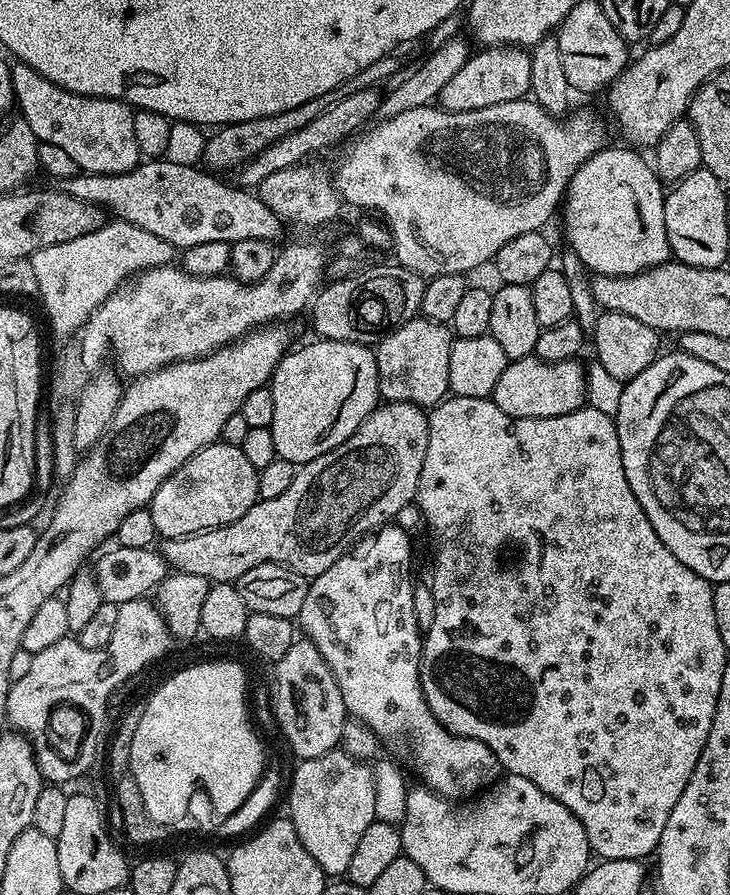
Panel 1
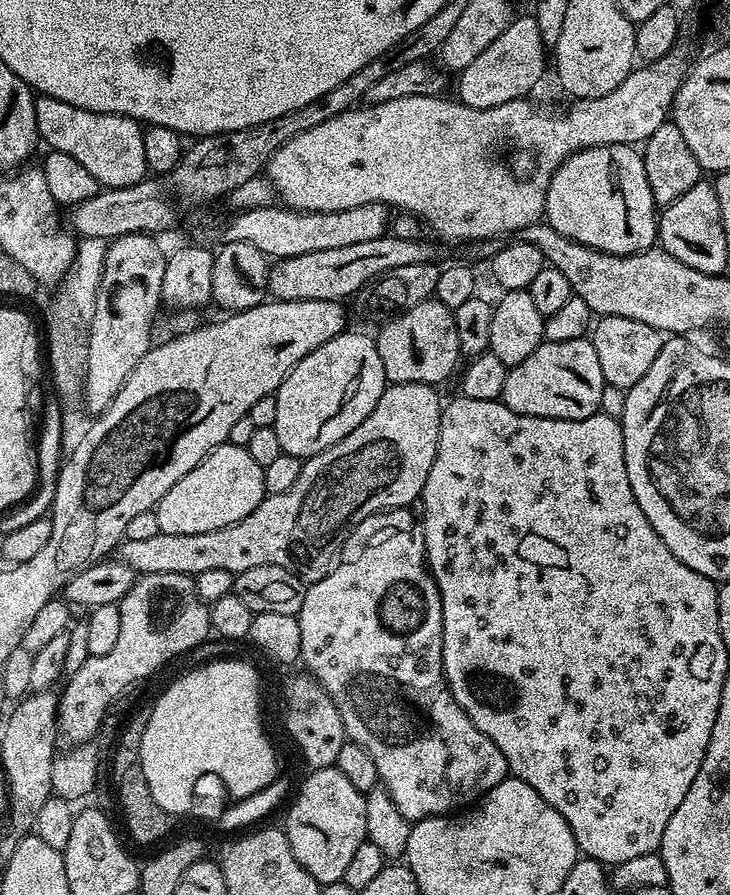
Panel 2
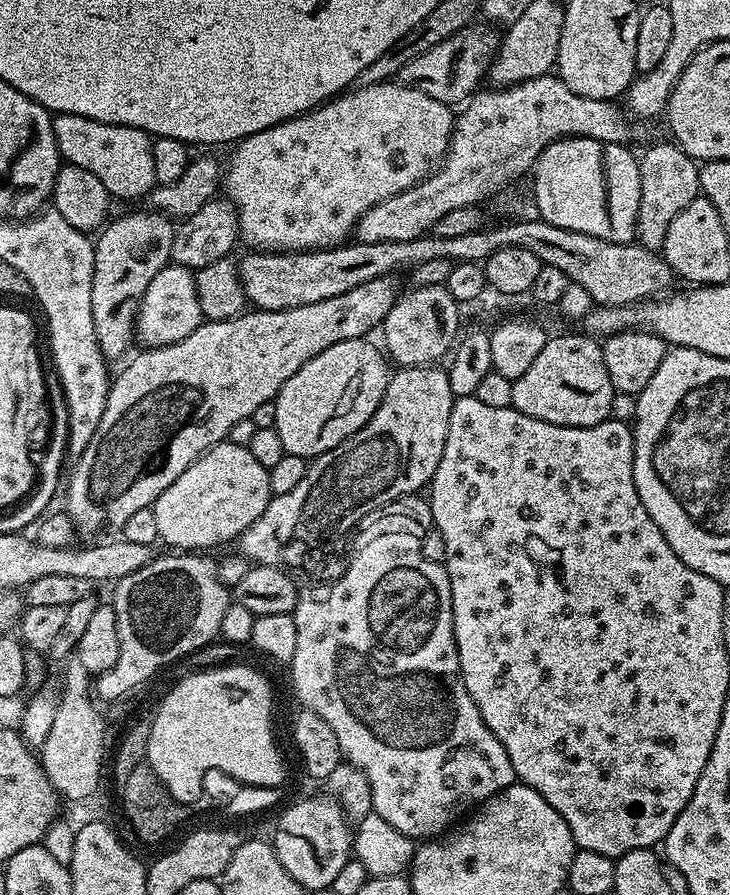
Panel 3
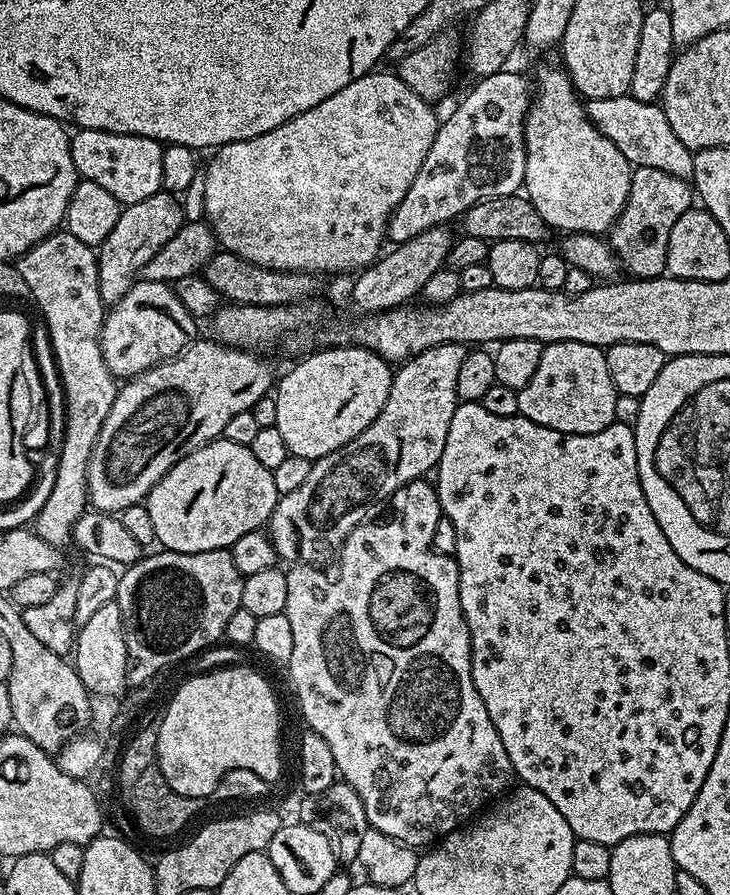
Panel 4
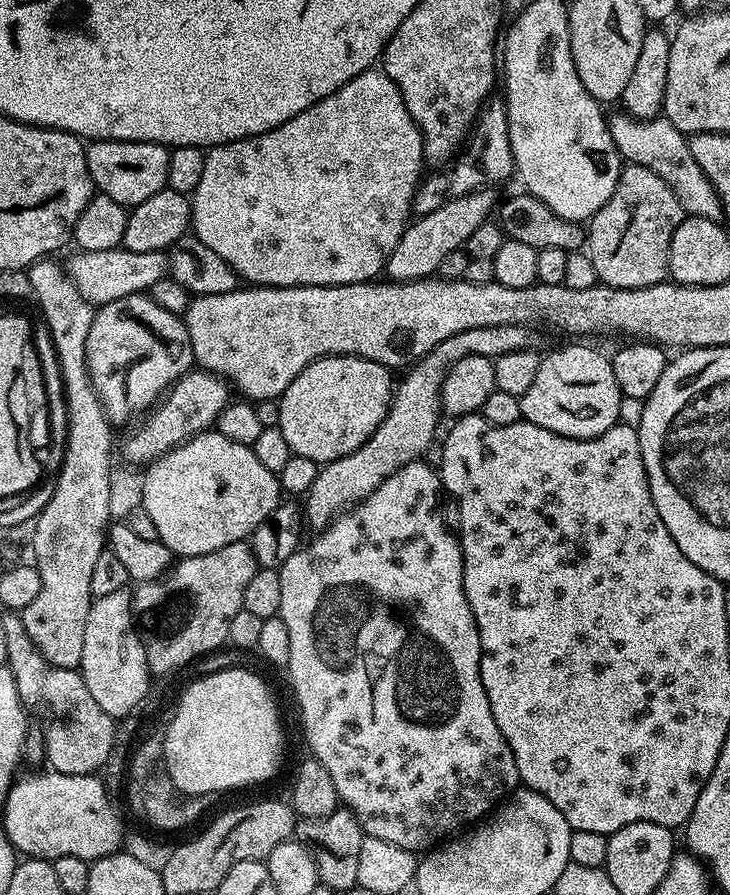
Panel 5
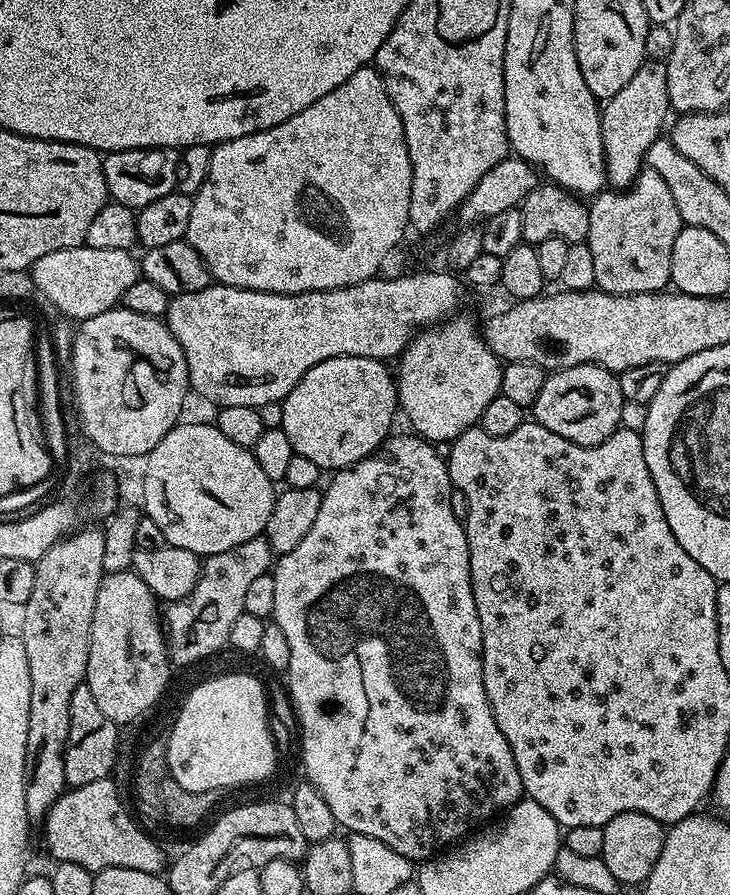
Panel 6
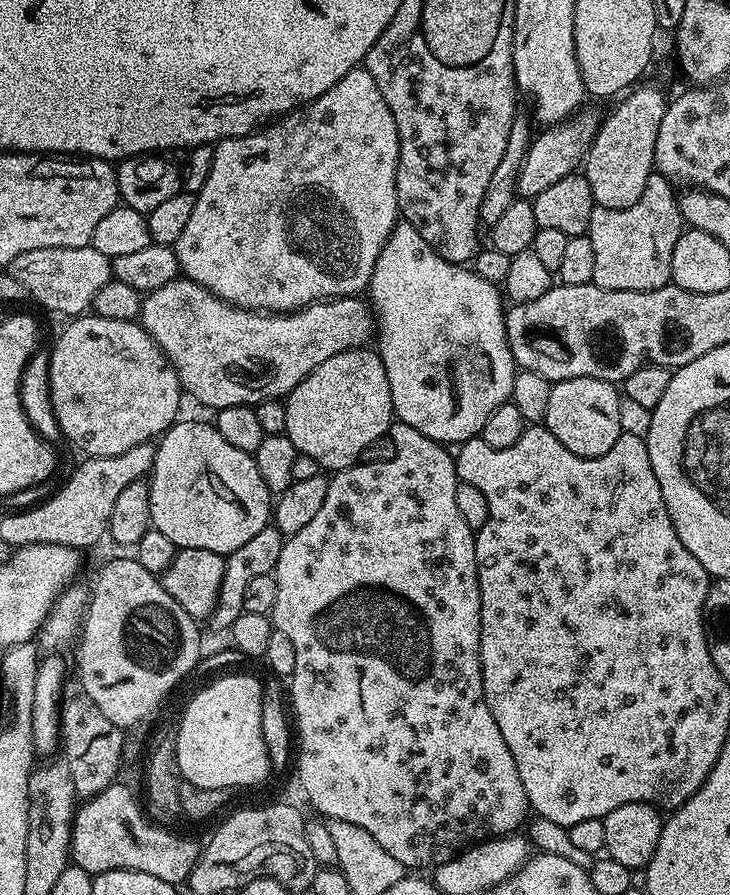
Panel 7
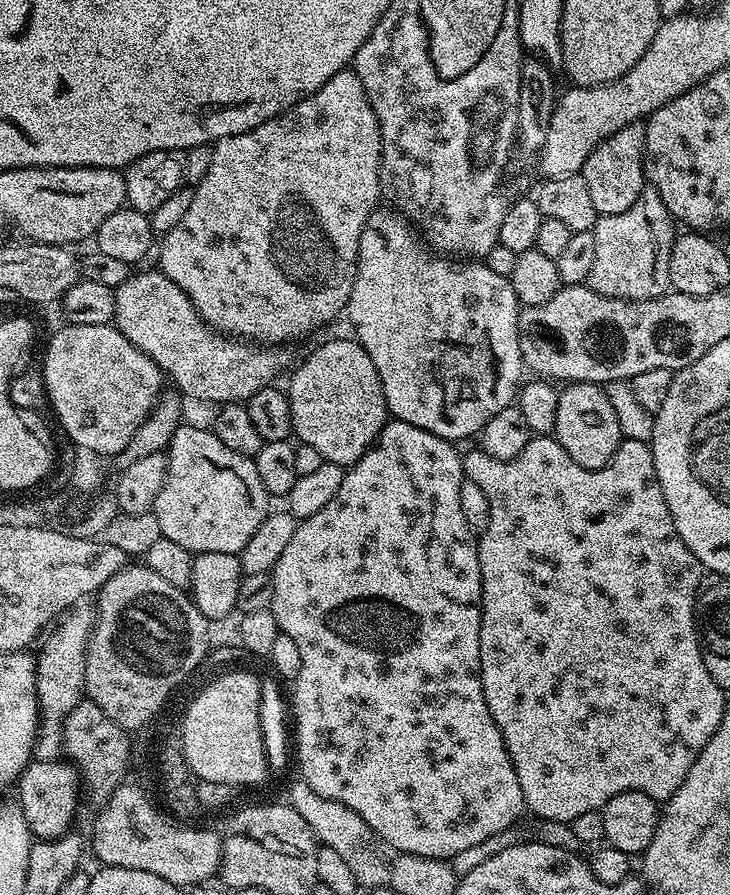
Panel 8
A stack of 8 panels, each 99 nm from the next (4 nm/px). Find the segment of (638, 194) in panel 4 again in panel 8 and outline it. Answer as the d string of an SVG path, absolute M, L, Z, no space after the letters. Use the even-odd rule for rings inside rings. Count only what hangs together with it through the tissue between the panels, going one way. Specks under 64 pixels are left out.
M645 186L638 202L622 214L600 216L594 234L594 266L586 286L603 296L619 300L649 300L669 291L670 250L678 235L672 215L666 210L666 202L658 190Z

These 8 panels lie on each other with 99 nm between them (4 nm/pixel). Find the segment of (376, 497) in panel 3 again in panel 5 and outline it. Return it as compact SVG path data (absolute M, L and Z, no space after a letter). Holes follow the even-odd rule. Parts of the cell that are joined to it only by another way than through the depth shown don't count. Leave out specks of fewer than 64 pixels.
M511 324L510 326L482 326L482 330L462 330L462 334L454 334L454 338L446 338L446 342L438 342L434 350L416 361L399 377L392 394L392 405L388 408L388 416L374 430L374 434L358 450L349 456L338 458L334 462L321 467L318 478L314 478L314 486L302 497L302 516L312 530L327 528L341 512L347 512L354 504L360 504L386 478L390 478L402 466L411 460L419 460L424 451L432 444L436 436L436 427L442 421L440 406L440 387L444 375L449 368L467 356L487 356L495 358L528 348L527 327Z

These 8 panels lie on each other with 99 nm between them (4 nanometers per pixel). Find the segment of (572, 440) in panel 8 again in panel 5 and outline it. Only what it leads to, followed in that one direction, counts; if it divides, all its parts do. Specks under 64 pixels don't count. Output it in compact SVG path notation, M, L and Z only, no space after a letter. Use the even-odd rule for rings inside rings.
M568 342L565 348L558 348L549 356L545 355L538 366L538 374L534 378L530 390L519 396L523 419L529 420L534 426L542 426L542 430L550 430L554 434L562 434L566 438L589 440L595 436L606 434L620 419L620 398L618 382L614 382L612 361L603 356L588 342Z

